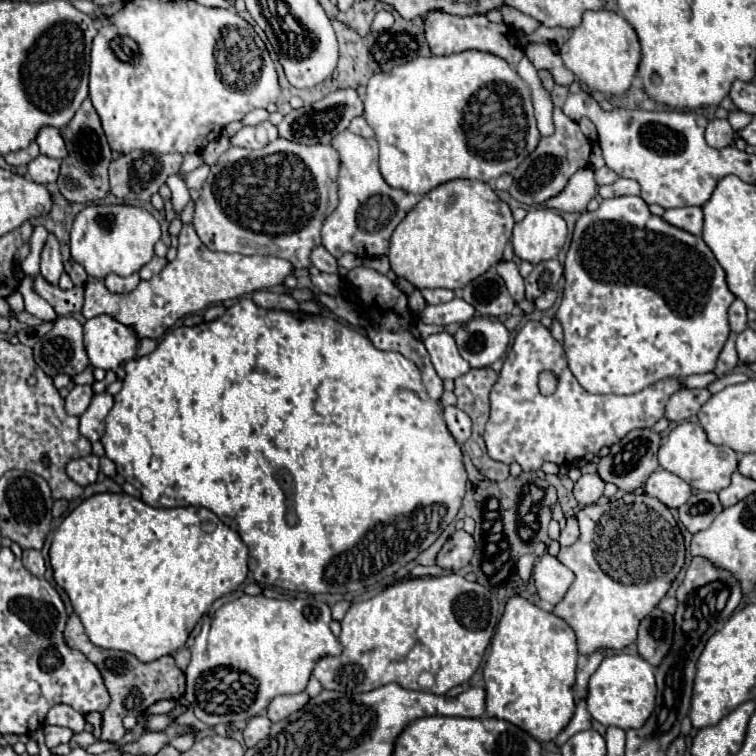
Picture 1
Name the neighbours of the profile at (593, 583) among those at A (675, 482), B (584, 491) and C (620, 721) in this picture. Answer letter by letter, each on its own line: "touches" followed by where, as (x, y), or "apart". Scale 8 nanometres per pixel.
A: touches (657, 499)
B: touches (592, 503)
C: touches (616, 651)

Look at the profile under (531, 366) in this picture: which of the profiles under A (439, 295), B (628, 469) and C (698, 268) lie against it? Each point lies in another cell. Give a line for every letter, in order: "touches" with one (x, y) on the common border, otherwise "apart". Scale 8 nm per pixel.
A: apart
B: touches (628, 433)
C: touches (603, 393)

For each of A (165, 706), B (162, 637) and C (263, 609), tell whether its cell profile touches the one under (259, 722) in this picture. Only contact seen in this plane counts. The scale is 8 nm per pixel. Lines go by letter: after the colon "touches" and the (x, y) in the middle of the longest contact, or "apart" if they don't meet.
A: apart
B: apart
C: touches (252, 716)

